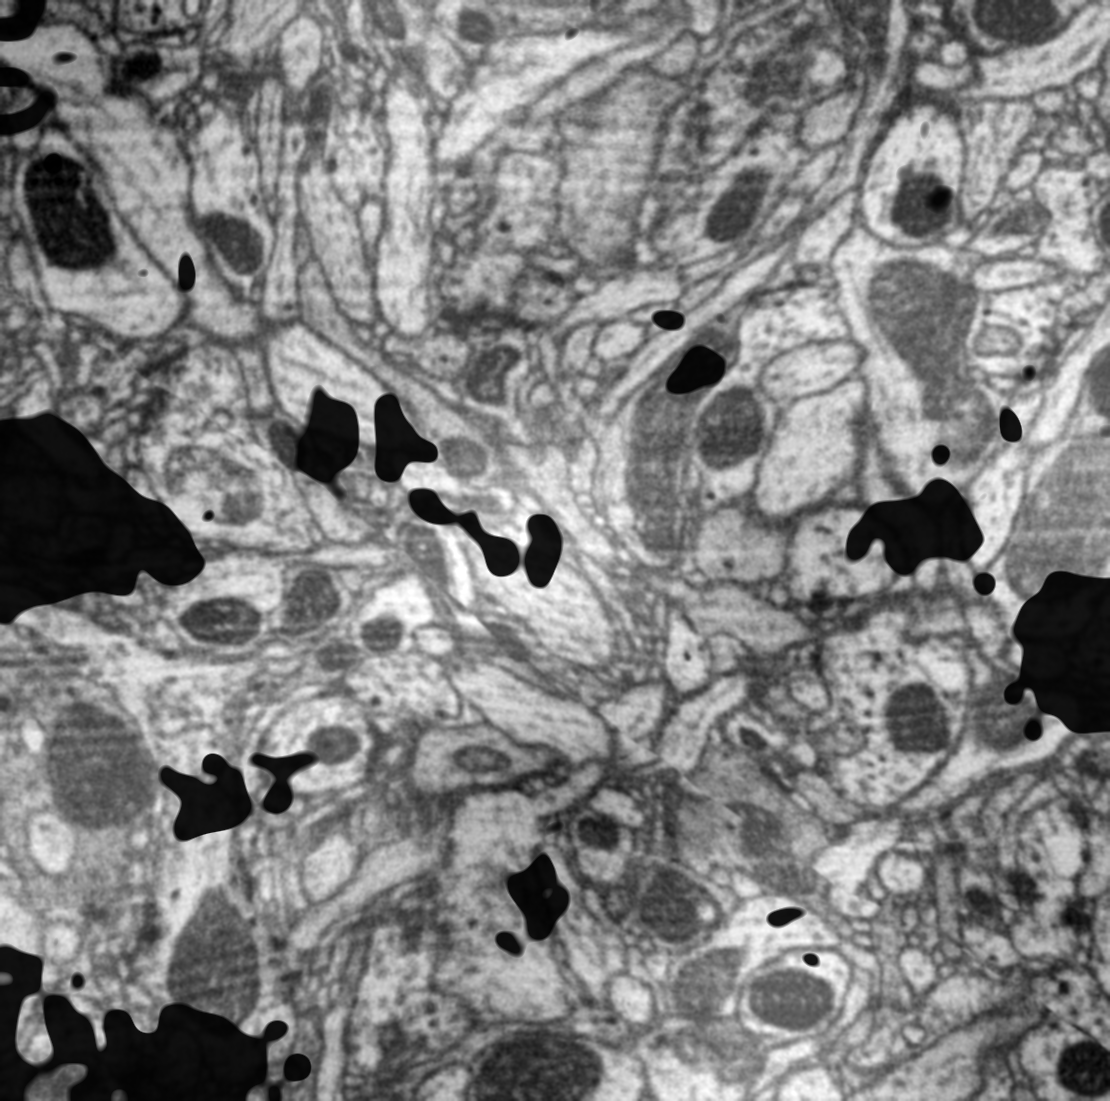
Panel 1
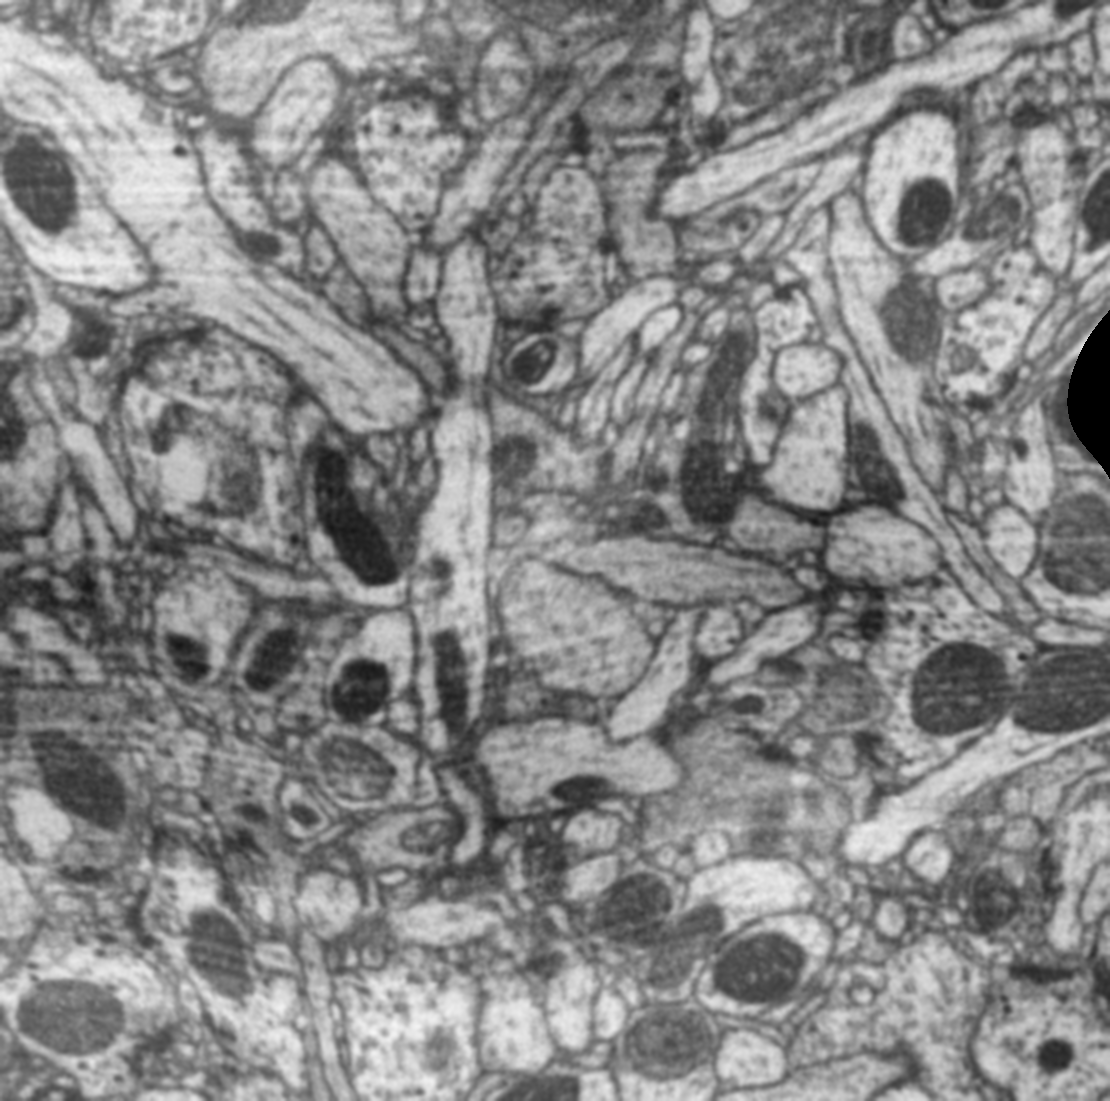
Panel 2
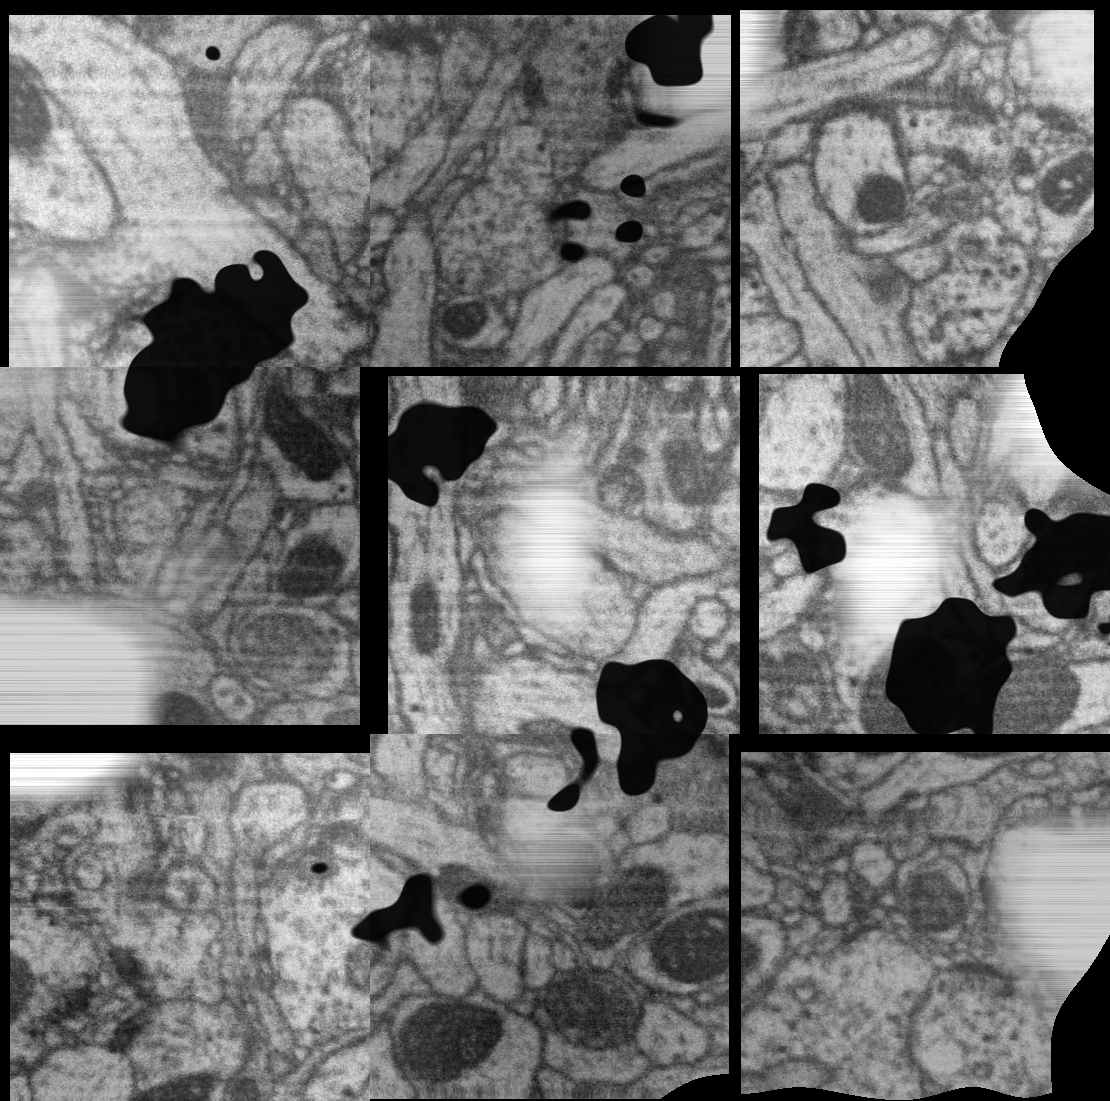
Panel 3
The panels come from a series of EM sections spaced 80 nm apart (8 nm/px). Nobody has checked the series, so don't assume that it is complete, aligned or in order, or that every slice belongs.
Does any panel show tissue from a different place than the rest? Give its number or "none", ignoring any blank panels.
none

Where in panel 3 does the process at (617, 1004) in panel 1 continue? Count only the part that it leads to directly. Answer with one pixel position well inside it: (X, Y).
(538, 969)

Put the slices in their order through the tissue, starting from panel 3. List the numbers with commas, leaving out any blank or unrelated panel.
3, 2, 1

